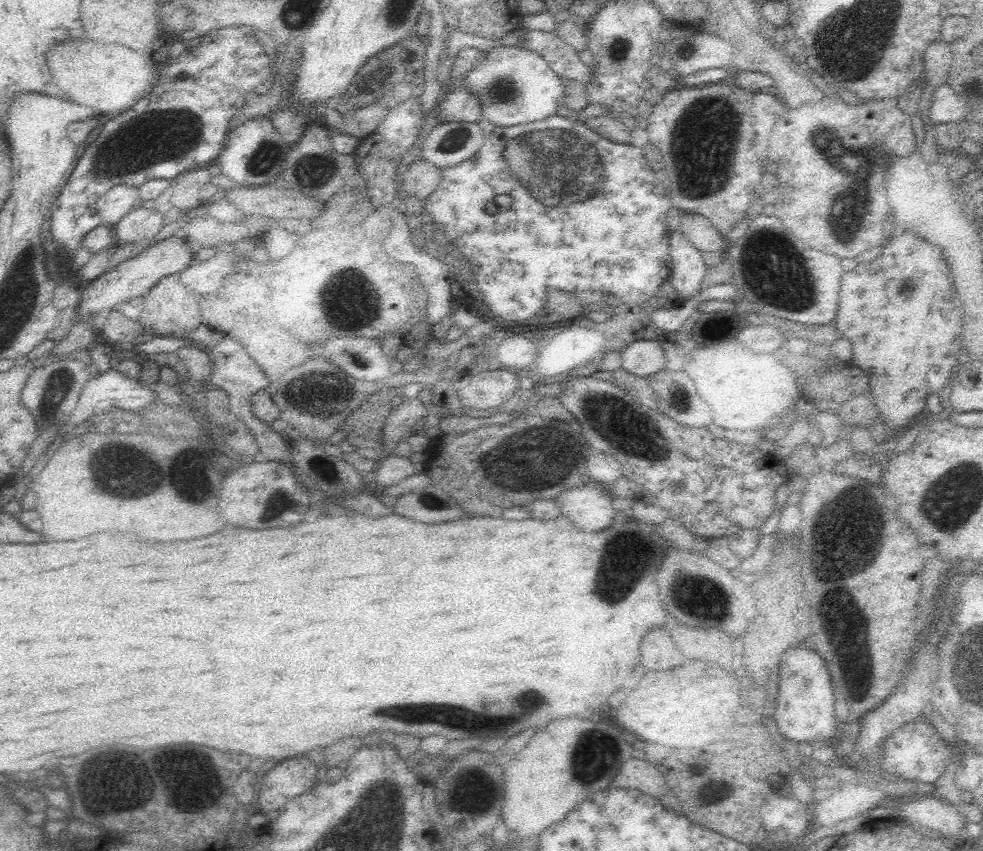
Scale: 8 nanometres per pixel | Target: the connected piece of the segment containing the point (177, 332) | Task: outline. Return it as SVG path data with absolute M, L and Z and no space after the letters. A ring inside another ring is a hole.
M176 272L166 278L162 278L162 280L149 289L147 294L142 296L144 297L143 311L138 320L140 330L148 331L153 336L184 336L192 340L196 330L190 332L188 328L198 326L198 322L200 322L200 306L196 304L196 298L192 298L192 294L188 294L188 290L180 290L180 282L178 282L180 276L180 272ZM162 286L164 286L164 290L162 290Z

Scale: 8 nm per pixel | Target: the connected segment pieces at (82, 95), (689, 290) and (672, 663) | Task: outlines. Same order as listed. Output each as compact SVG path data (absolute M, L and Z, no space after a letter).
M88 40L56 46L48 54L48 66L52 70L52 76L56 78L56 84L76 104L90 106L104 116L116 116L124 112L122 108L132 108L136 102L140 102L140 98L146 98L158 84L158 72L150 58L144 58L142 54L132 52L124 46L106 46Z
M673 227L669 235L669 255L672 257L673 272L670 286L676 292L683 308L691 305L694 295L706 284L703 253L694 248L679 228Z
M654 630L644 638L640 646L640 660L648 670L672 670L684 662L666 630Z

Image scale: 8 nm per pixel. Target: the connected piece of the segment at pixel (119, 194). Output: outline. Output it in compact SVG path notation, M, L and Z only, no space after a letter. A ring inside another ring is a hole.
M116 185L108 190L95 205L102 224L113 227L119 220L134 209L139 201L139 191L132 185Z

